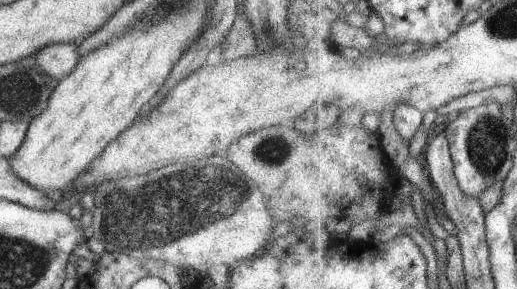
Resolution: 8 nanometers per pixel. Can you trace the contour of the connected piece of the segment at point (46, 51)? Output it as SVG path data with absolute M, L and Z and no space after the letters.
M55 43L43 46L35 54L35 66L48 77L61 80L67 76L78 60L76 43Z

